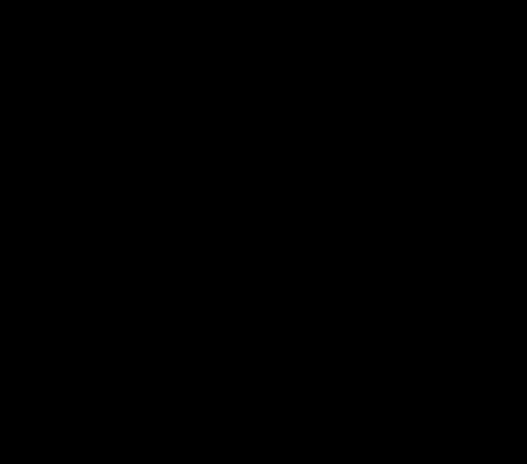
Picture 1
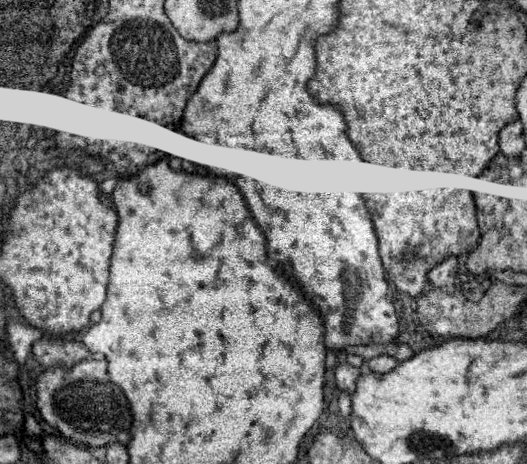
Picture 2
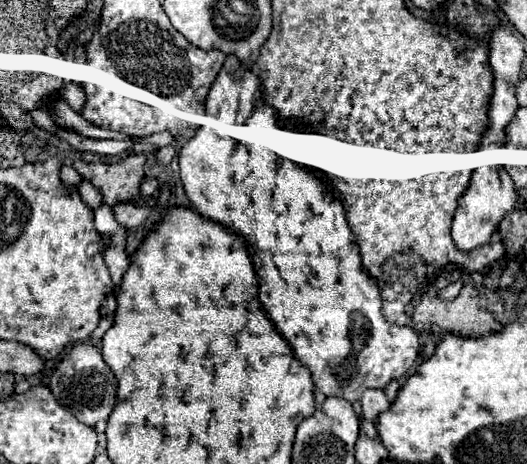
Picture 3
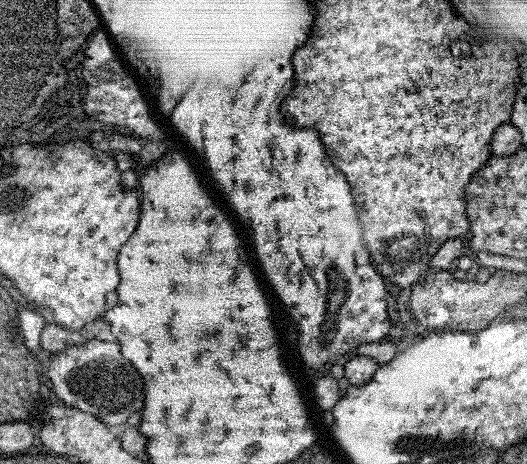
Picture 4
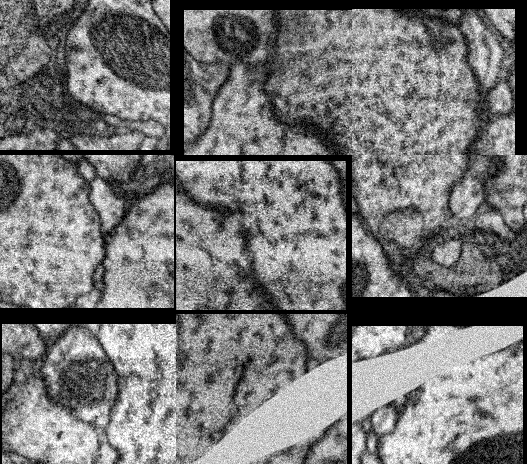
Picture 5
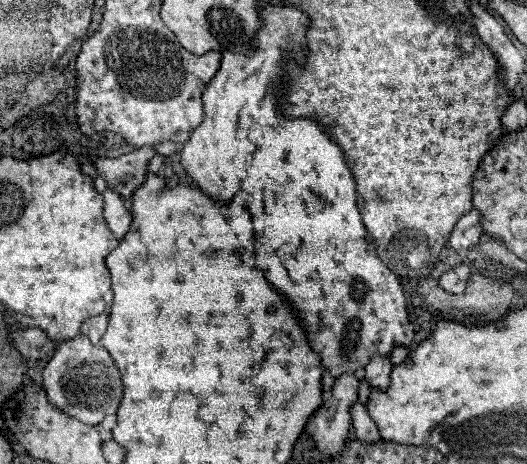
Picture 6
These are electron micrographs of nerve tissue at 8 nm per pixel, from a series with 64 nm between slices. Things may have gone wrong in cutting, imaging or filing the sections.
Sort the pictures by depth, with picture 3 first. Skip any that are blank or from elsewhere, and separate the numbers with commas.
3, 5, 6, 4, 2

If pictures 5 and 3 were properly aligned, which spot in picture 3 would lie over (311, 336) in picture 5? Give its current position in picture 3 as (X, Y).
(319, 365)

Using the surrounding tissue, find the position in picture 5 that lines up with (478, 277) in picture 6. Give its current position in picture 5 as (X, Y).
(473, 252)

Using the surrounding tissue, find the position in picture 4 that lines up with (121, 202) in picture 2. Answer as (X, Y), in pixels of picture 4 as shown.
(144, 177)

